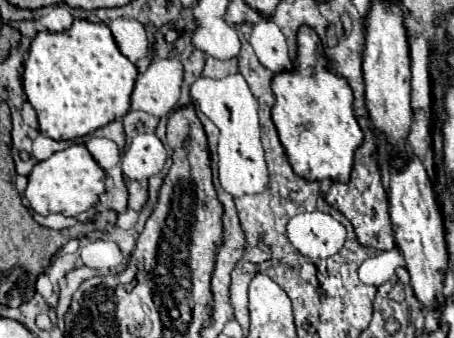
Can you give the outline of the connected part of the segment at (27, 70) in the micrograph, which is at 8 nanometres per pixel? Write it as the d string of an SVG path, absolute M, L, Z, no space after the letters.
M74 20L72 28L60 34L38 32L30 46L28 62L24 64L24 90L28 102L38 114L40 132L52 140L82 138L130 110L130 94L134 90L138 70L118 50L114 36L106 24L92 24L88 20Z

